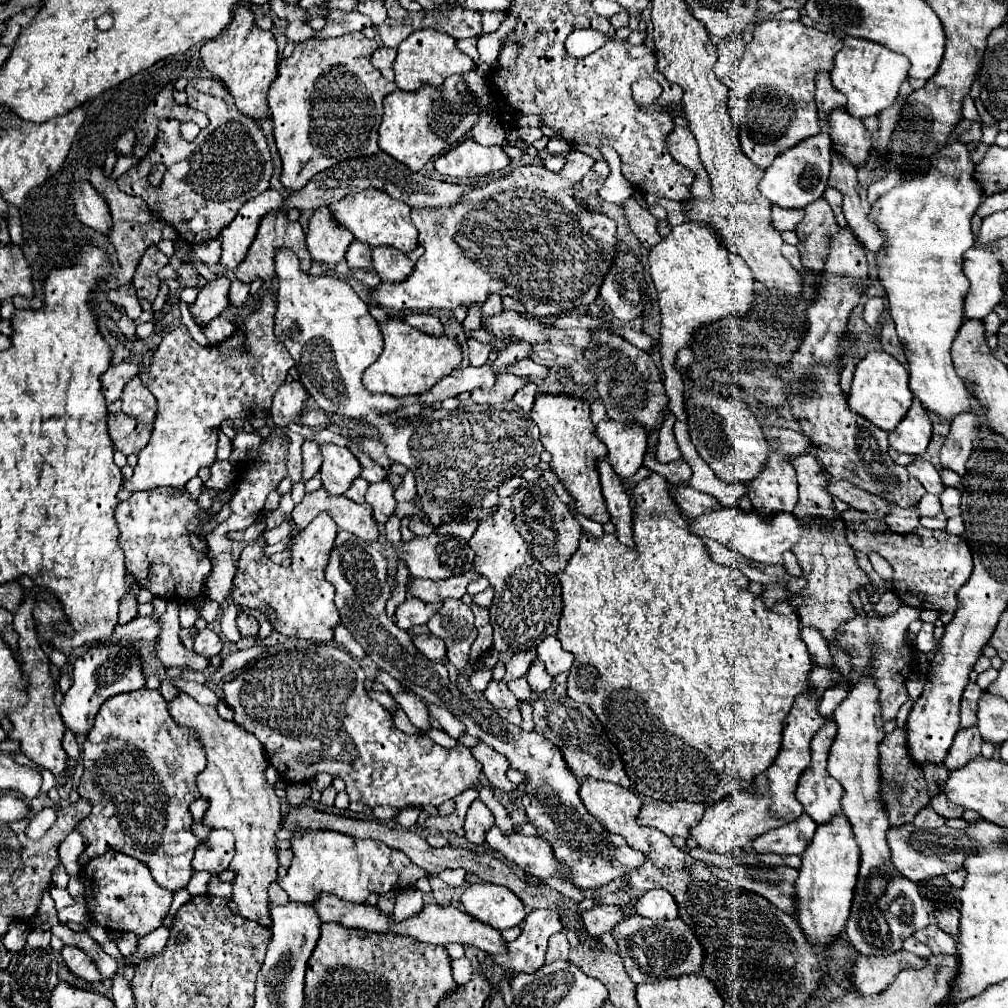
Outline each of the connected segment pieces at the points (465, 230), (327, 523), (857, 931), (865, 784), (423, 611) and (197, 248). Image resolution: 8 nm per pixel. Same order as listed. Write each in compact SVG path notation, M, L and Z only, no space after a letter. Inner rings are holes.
M572 149L572 151L568 151L568 155L566 155L566 165L564 165L558 173L552 173L552 171L548 171L548 169L544 169L544 167L532 163L532 165L524 165L524 167L514 169L514 171L512 171L510 175L506 175L506 177L500 177L500 179L490 181L490 183L486 183L486 185L482 185L482 187L470 189L470 191L462 197L462 201L456 201L454 205L450 205L450 209L430 209L430 207L418 207L418 209L416 209L416 207L414 207L412 213L410 213L410 217L412 217L414 227L418 229L418 245L424 247L424 255L416 261L416 269L414 269L414 273L412 273L406 281L398 283L398 285L394 285L394 283L380 283L380 287L372 291L372 299L374 299L376 305L380 305L380 307L388 307L388 309L396 309L396 311L400 311L400 309L420 309L420 311L426 311L426 309L446 309L446 311L454 311L454 309L460 307L460 305L466 305L466 307L470 307L472 303L482 303L482 305L484 305L484 301L486 301L488 295L498 293L500 297L510 295L510 297L518 299L518 301L526 307L526 313L528 313L530 317L534 317L534 319L552 317L552 315L558 315L558 313L576 309L576 307L580 307L580 305L590 305L590 303L594 303L596 297L598 297L600 285L602 285L602 281L604 281L604 277L606 277L606 273L608 273L608 269L610 269L610 265L614 263L614 257L616 257L618 251L616 251L616 223L614 223L608 215L604 215L604 213L600 213L600 211L586 209L586 205L582 205L582 203L576 199L574 189L572 189L574 183L582 181L582 177L592 169L592 165L594 165L594 159L592 159L592 157L588 157L588 155L584 155L584 153Z
M326 513L318 515L302 533L296 535L296 543L292 547L292 563L288 567L276 565L262 555L264 541L258 539L256 543L248 545L238 563L238 571L234 577L234 603L258 609L264 613L266 607L272 607L272 629L288 635L300 637L310 641L330 643L334 639L334 627L340 623L338 609L334 605L334 587L326 581L324 569L330 561L330 551L336 539L338 527Z
M864 847L860 853L860 873L846 935L862 955L890 955L902 951L902 941L930 923L924 899L920 897L918 885L894 869L886 847Z
M870 675L862 677L850 687L850 693L842 705L834 711L838 735L832 743L828 757L828 773L842 785L842 813L850 819L858 845L888 845L888 817L884 803L880 801L880 751L878 745L884 739L878 687Z
M408 597L398 609L396 609L396 617L400 621L400 629L408 631L414 625L426 625L430 621L430 617L434 613L440 611L440 603L424 603L420 599Z
M220 239L206 241L204 245L194 245L194 253L196 253L196 257L202 259L206 265L216 265L216 263L220 261L220 253L222 253Z

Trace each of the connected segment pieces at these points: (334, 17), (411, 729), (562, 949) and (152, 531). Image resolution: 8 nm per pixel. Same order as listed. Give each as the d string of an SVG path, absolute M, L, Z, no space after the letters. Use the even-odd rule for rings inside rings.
M332 11L326 19L324 29L318 31L316 37L322 37L322 39L340 37L340 35L346 35L346 33L352 33L352 31L362 31L366 27L372 27L372 19L362 15L360 11L350 11L350 13Z
M398 709L398 711L394 713L394 725L396 725L398 731L402 731L402 733L406 733L406 735L416 735L416 737L422 735L422 731L408 721L408 717L406 717L406 713L404 713L402 709Z
M560 931L560 933L554 933L550 937L550 943L548 943L548 953L546 953L546 963L552 963L556 959L568 959L568 951L570 951L570 943L566 939L566 933Z
M172 489L140 491L118 505L116 521L120 527L120 545L126 553L126 567L140 587L180 605L188 605L194 597L200 597L212 563L206 553L194 551L188 541L186 523L198 515L202 517L202 523L208 521L206 511L200 511L196 501L190 501L188 491L182 491L180 495L172 495Z

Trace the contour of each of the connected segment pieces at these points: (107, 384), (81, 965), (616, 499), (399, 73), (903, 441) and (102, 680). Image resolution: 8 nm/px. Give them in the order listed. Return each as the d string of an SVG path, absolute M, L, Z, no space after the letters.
M124 361L120 365L114 365L114 367L108 367L106 373L102 373L102 379L100 379L102 381L102 393L104 393L106 401L112 403L112 401L120 399L124 385L134 375L138 375L138 365L128 363L128 361Z
M64 947L62 949L62 959L64 959L66 967L70 969L70 973L74 973L80 979L84 979L86 983L94 985L94 983L100 981L98 969L94 969L94 963L90 961L90 957L86 957L86 953L82 953L80 949Z
M604 459L598 463L598 473L600 473L600 485L602 485L606 509L610 513L610 521L616 527L616 537L620 543L634 549L634 539L632 539L632 517L634 515L630 507L630 497L626 489L622 487L622 481L614 473L614 469L608 463L604 463Z
M420 29L398 45L398 57L394 61L394 83L402 91L416 91L424 85L438 85L450 75L468 73L470 69L474 69L472 59L456 47L456 41L450 35L438 33L436 29Z
M914 397L912 407L908 409L906 417L900 421L900 425L894 431L890 431L888 435L890 445L900 453L924 455L930 443L930 437L932 437L930 415L922 407L922 403Z
M98 643L88 647L72 665L72 687L64 695L60 715L66 727L74 733L88 733L94 725L94 717L102 703L118 693L128 693L142 689L146 685L146 677L142 673L142 661L136 649L128 647L128 643Z

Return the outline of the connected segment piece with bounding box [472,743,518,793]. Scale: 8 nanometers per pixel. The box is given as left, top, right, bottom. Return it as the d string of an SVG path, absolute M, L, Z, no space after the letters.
M482 743L472 747L472 751L474 751L474 757L478 757L478 761L482 763L482 771L494 789L500 789L506 793L518 789L518 785L510 783L506 777L506 771L510 769L506 757L502 757L500 753L494 753L494 749L490 749L488 745L482 745Z

